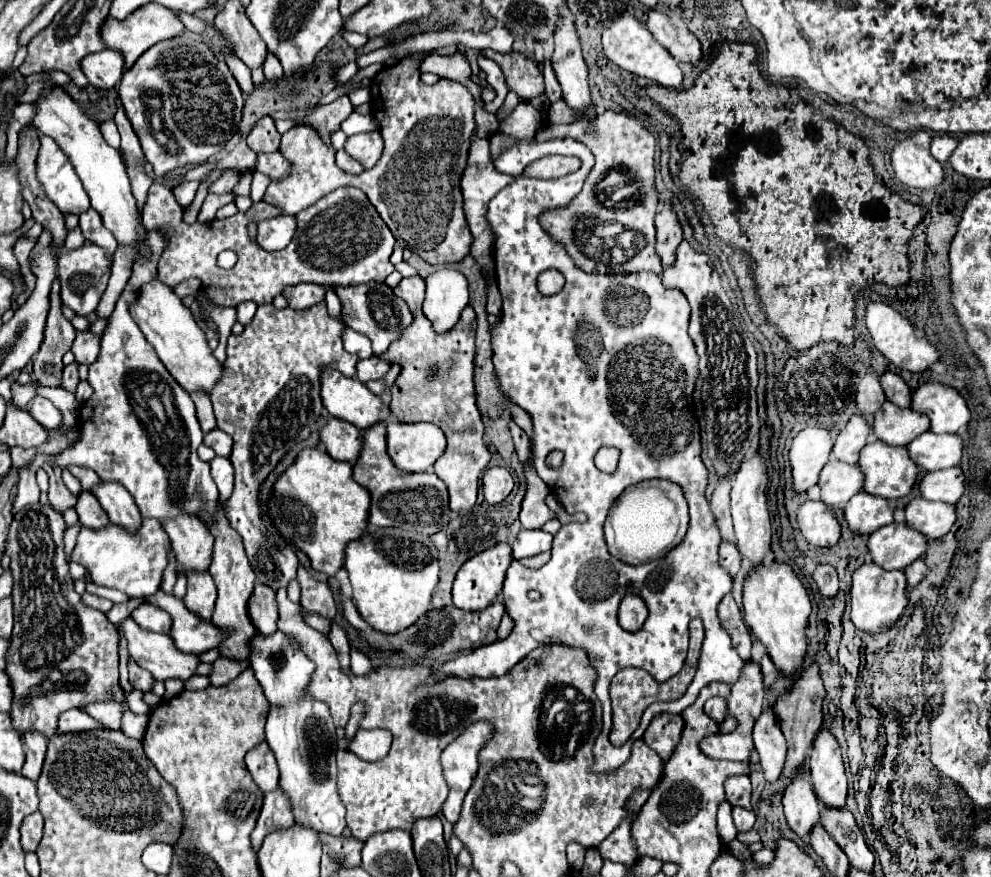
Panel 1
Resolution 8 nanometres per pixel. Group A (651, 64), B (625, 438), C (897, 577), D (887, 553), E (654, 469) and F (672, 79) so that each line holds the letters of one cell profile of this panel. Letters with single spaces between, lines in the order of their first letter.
A F
B E
C
D

